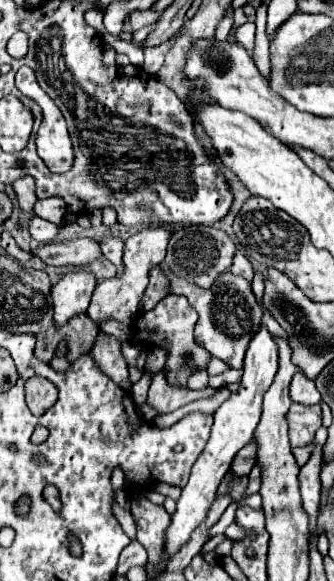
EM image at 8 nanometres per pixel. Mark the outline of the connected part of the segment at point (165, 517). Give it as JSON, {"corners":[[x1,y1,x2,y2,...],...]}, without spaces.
{"corners":[[144,499,142,505,132,505,132,517,136,521,136,539,148,551,148,563,158,565,164,547,164,529,170,523,170,515,164,505,154,505,150,499]]}

